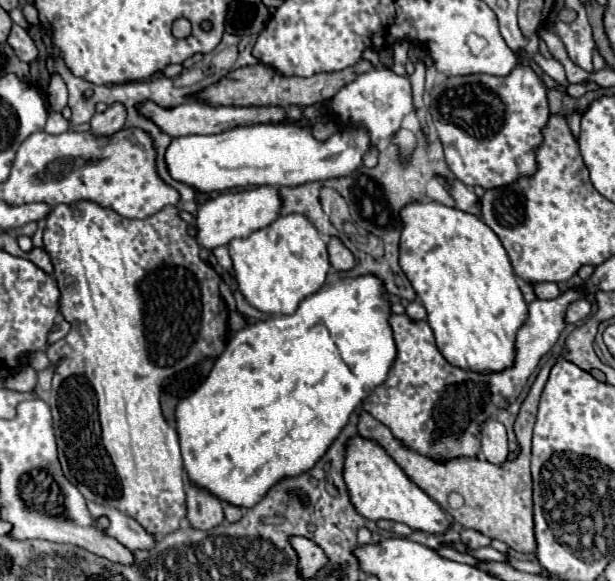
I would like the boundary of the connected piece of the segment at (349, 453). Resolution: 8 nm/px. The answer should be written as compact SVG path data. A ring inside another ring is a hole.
M361 435L347 439L343 479L347 483L347 491L351 491L351 503L355 503L355 511L359 511L359 515L363 515L365 519L391 519L405 523L411 529L437 535L445 533L449 527L449 519L445 517L441 507L423 489L419 489L395 463L395 459L373 439L365 439Z

